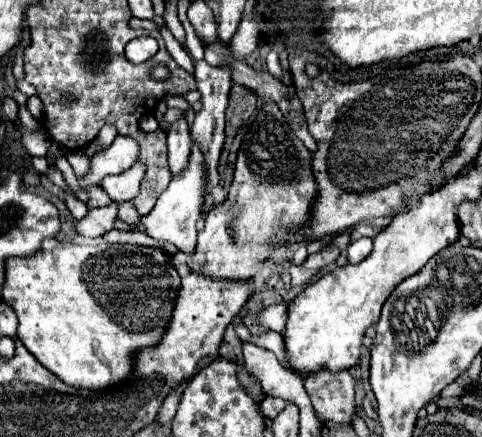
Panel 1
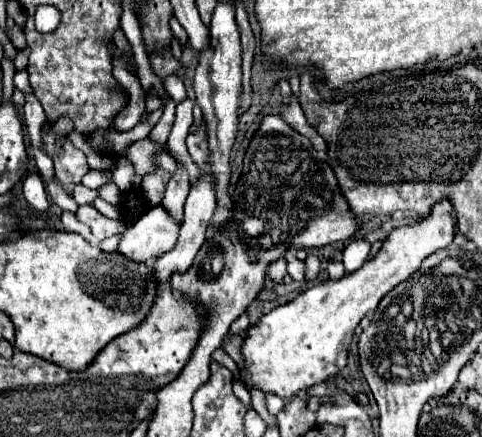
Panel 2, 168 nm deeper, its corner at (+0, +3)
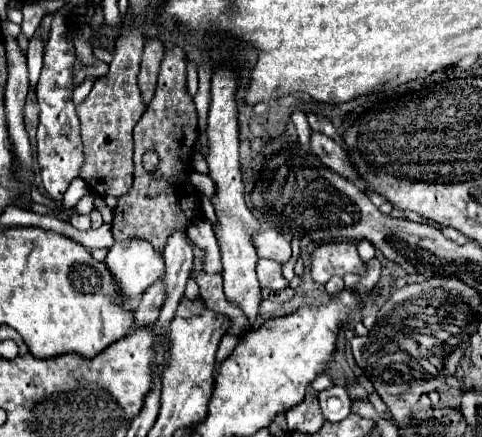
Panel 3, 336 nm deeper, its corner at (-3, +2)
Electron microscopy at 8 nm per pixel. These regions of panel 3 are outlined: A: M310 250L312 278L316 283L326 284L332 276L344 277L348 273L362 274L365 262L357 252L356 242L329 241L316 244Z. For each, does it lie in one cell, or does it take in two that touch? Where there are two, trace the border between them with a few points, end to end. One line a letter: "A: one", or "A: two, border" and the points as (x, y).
A: one

